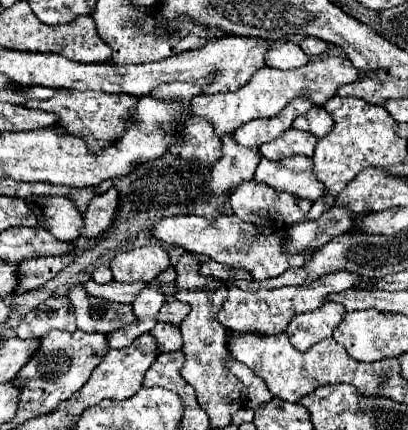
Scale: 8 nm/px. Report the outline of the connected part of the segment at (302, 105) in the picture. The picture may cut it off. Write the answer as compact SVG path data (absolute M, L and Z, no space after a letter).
M294 98L294 102L290 102L290 106L282 110L282 114L276 114L274 118L256 118L254 122L246 122L244 126L240 126L234 134L236 142L248 148L258 148L260 144L270 142L286 132L292 126L294 118L306 114L306 110L310 110L312 106L314 104L310 102L310 98Z

